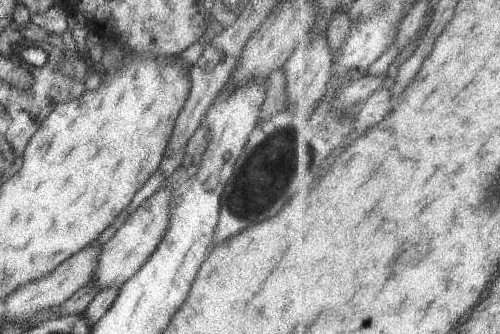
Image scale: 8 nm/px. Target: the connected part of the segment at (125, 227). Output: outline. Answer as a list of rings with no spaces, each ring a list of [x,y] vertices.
[[[172,183],[162,185],[146,200],[132,209],[124,222],[112,234],[112,236],[101,246],[97,263],[91,276],[90,282],[100,289],[106,287],[118,288],[134,274],[141,264],[156,250],[157,244],[166,232],[169,219],[169,200],[172,192]]]

